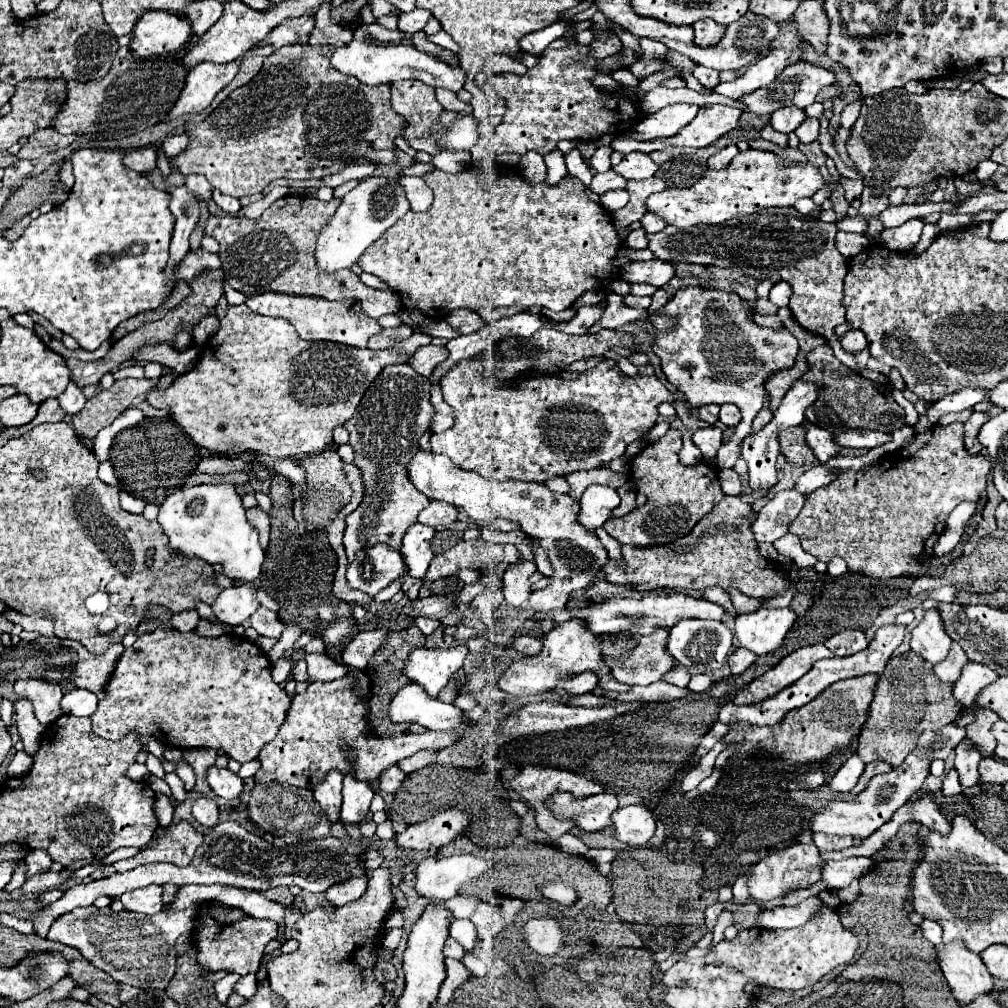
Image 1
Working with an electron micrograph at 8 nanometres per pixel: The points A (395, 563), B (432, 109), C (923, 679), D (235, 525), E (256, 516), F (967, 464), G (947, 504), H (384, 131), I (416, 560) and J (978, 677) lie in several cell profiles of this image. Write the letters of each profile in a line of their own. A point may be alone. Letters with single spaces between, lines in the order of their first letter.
A
B
C
D
E
F G
H
I
J

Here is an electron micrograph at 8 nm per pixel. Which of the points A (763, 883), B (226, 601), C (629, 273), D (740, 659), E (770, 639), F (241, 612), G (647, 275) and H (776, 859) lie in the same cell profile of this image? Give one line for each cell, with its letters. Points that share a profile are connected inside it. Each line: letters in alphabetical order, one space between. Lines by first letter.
A H
B F
C G
D
E

